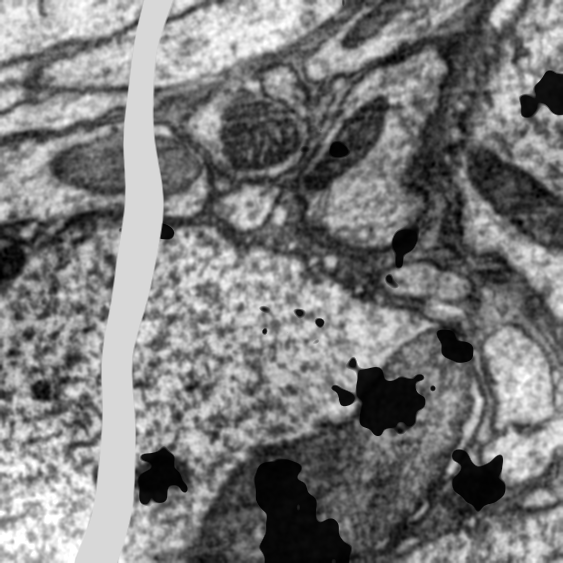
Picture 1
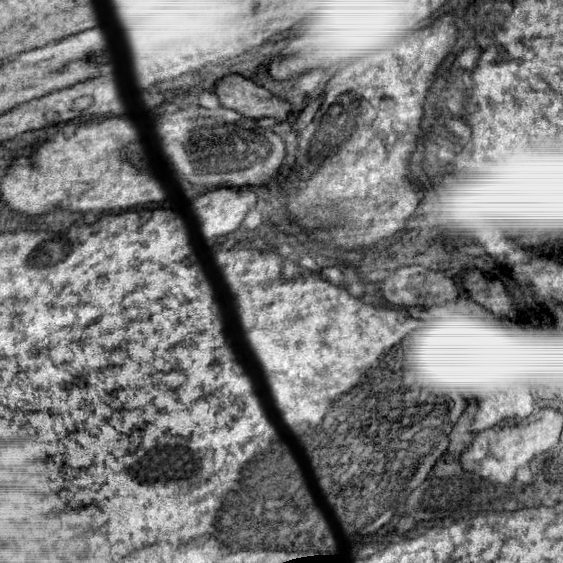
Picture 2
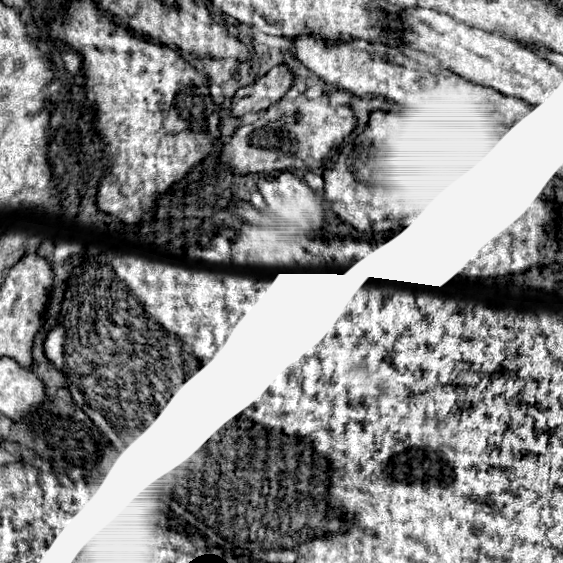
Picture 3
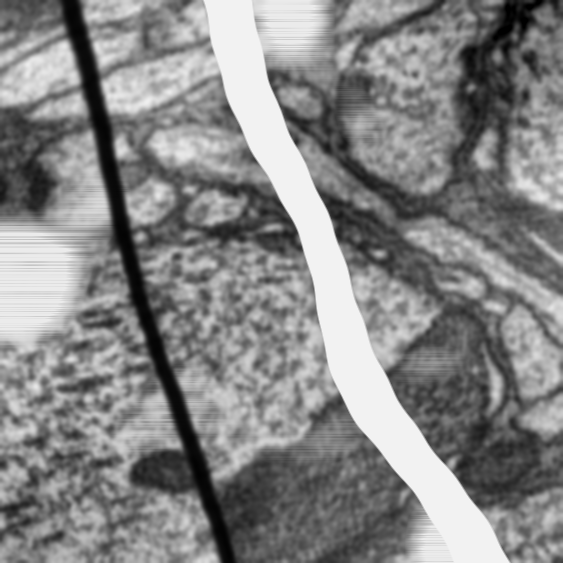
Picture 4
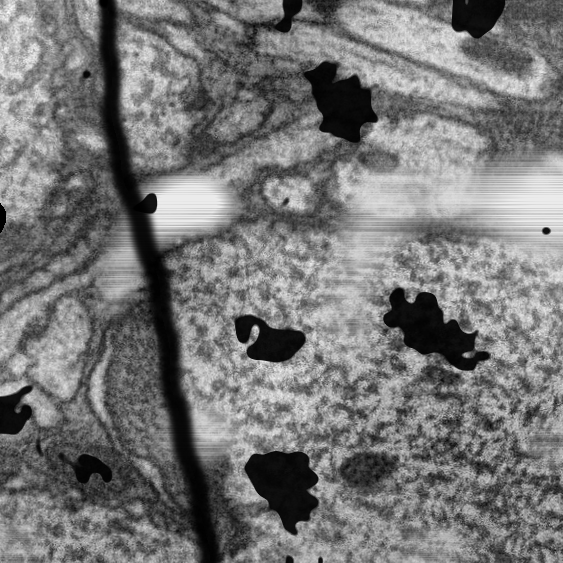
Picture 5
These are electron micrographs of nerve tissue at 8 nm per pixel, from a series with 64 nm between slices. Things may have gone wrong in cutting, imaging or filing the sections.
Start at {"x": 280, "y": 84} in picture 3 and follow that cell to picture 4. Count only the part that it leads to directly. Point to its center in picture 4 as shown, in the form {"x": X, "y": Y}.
{"x": 303, "y": 103}

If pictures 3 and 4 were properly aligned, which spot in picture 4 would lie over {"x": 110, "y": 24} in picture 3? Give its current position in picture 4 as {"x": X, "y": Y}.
{"x": 435, "y": 16}

